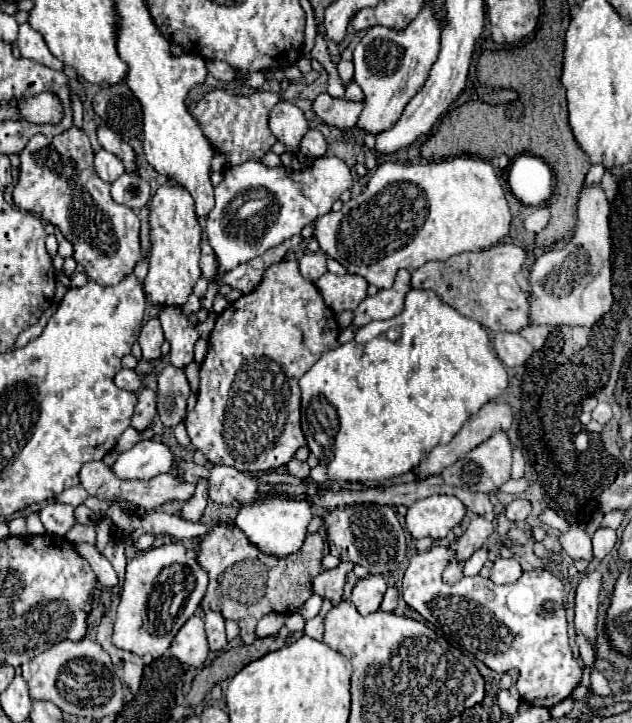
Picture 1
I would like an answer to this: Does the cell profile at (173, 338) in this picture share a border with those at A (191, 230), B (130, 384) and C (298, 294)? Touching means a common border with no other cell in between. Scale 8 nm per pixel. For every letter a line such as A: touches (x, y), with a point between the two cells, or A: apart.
A: touches (175, 307)
B: apart
C: touches (212, 328)

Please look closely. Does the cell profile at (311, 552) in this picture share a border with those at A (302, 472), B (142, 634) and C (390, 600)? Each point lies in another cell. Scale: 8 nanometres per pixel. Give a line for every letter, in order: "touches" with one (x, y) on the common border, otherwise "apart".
A: apart
B: touches (207, 577)
C: apart

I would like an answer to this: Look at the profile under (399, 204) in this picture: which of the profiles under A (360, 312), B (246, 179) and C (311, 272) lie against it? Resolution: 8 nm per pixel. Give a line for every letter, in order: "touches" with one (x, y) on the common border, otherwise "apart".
A: touches (395, 277)
B: touches (324, 214)
C: touches (324, 252)

